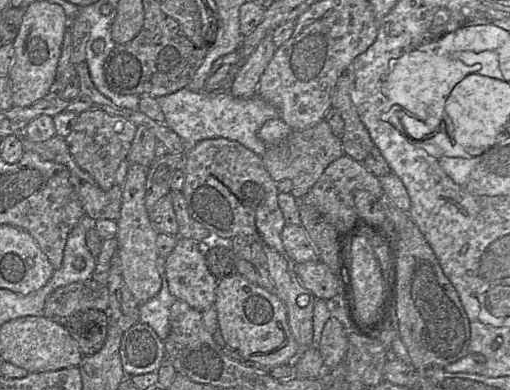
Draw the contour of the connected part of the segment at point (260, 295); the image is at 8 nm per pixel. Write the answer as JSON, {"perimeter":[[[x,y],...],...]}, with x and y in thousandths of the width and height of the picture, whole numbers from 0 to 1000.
{"perimeter":[[[457,703],[427,721],[418,785],[437,869],[482,931],[531,941],[575,933],[586,913],[586,885],[565,831],[563,792],[539,749],[525,749],[473,705]]]}

